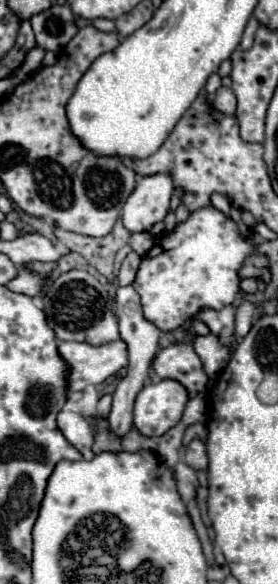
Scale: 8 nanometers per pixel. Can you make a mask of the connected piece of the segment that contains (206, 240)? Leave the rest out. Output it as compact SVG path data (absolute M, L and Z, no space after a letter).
M214 206L190 212L174 230L160 234L154 246L142 256L132 284L140 294L144 318L160 332L174 332L204 308L222 310L234 304L240 292L238 270L252 254L252 236L254 232L250 230L250 236L244 238L236 222Z

